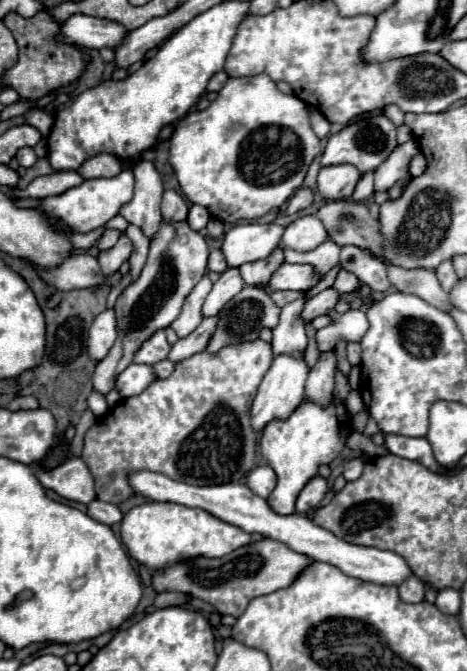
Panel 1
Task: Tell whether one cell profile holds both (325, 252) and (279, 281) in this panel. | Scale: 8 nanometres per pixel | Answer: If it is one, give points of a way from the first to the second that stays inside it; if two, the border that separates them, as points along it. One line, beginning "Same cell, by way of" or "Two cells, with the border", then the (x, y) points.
Two cells, with the border (285, 262), (291, 264), (311, 265), (314, 268), (316, 275), (318, 275), (319, 280)

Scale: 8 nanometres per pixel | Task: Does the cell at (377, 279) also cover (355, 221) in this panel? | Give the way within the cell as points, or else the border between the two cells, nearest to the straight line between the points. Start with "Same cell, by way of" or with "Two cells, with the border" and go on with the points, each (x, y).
Two cells, with the border (341, 248), (346, 245), (355, 245), (356, 247), (360, 247), (360, 249), (365, 249), (366, 251), (369, 251), (373, 256), (381, 258)

